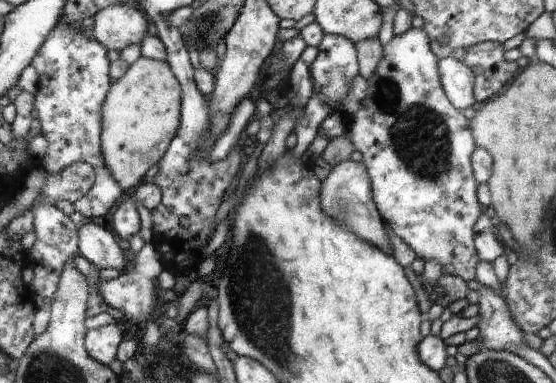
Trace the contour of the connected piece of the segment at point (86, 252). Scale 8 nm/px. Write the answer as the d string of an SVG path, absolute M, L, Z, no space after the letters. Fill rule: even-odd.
M87 222L85 226L79 227L78 235L78 253L95 268L99 270L115 268L118 272L123 273L123 258L121 250L115 246L113 248L113 238L111 232L107 232L103 226L95 222Z

